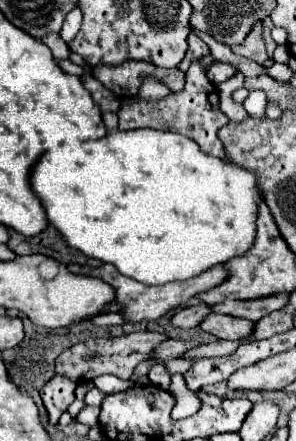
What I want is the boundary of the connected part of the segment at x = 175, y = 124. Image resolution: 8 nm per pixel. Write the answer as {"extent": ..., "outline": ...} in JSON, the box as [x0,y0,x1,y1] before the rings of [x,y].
{"extent":[118,62,230,160],"outline":[[[192,62],[192,66],[186,72],[186,84],[180,92],[170,94],[170,100],[160,100],[160,102],[136,102],[136,100],[124,100],[122,108],[118,112],[120,124],[118,128],[122,130],[132,130],[132,128],[156,128],[156,130],[176,130],[178,134],[194,140],[202,152],[216,156],[220,160],[228,160],[224,154],[224,146],[218,138],[218,130],[230,122],[230,118],[220,110],[220,98],[216,86],[206,78],[206,72],[200,68],[198,62]]]}

